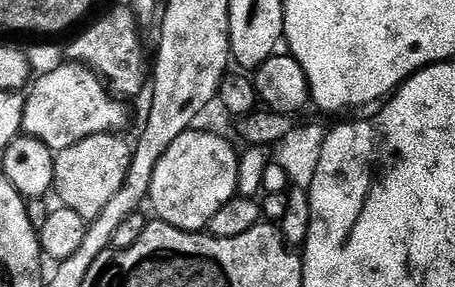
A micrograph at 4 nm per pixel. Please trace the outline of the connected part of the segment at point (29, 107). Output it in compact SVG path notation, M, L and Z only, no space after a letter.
M60 65L54 72L35 77L29 90L30 94L25 95L22 129L55 152L72 148L88 136L121 131L126 118L123 103L111 96L101 79L84 65Z

